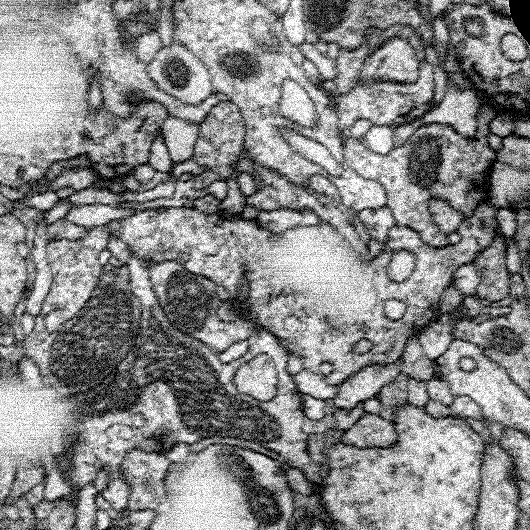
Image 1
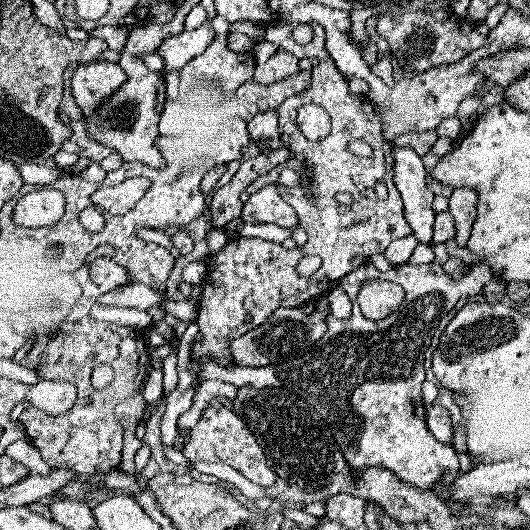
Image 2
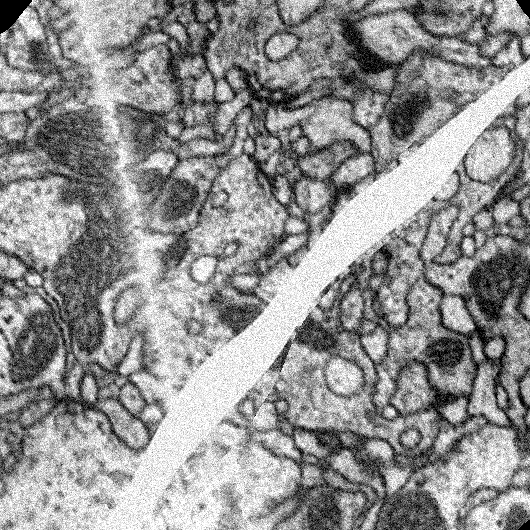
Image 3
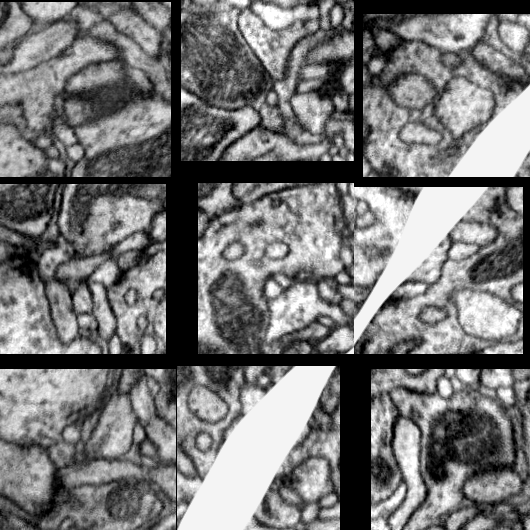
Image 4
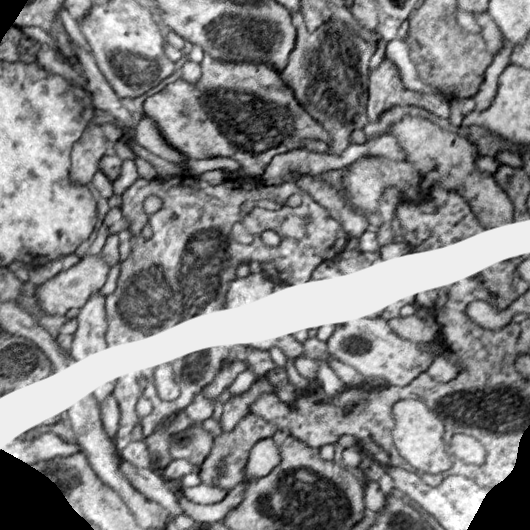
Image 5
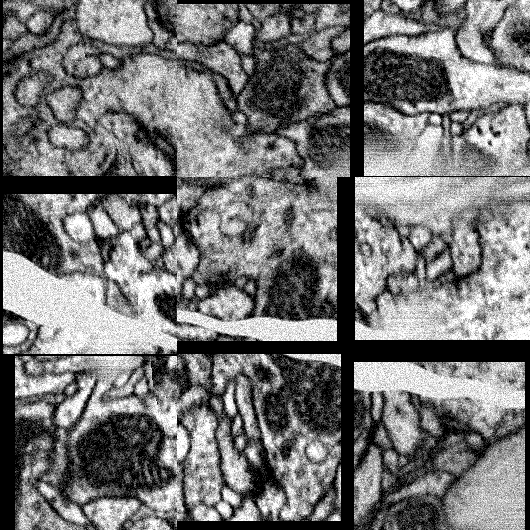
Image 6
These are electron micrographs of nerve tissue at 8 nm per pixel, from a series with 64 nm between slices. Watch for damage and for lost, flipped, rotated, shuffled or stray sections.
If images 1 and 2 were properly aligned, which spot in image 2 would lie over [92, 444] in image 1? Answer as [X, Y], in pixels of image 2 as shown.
[390, 473]

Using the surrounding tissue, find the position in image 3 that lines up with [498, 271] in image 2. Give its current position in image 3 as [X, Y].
[66, 413]

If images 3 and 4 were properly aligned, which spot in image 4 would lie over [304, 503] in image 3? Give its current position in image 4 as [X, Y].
[115, 477]

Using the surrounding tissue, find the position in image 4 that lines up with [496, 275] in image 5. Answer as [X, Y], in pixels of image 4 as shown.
[428, 122]

